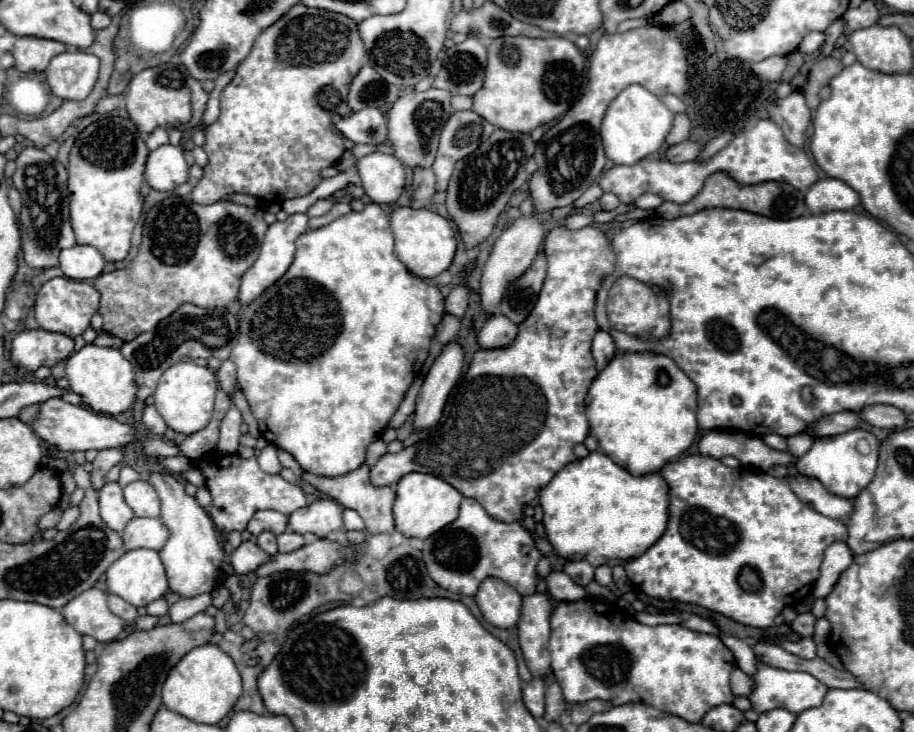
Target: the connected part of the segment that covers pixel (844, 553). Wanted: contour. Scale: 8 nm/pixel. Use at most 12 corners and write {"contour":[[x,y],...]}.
{"contour":[[846,542],[831,544],[824,554],[814,598],[826,598],[842,570],[854,560]]}

